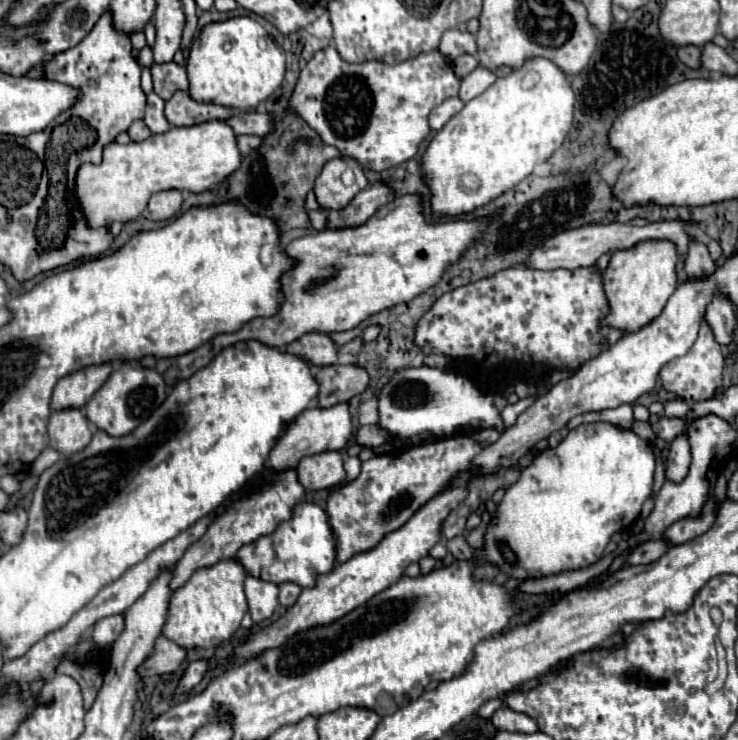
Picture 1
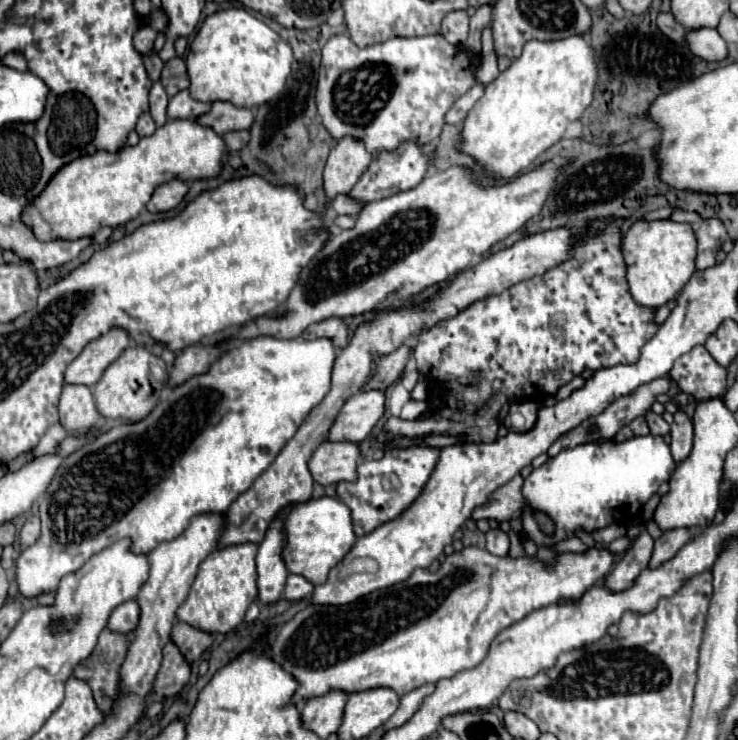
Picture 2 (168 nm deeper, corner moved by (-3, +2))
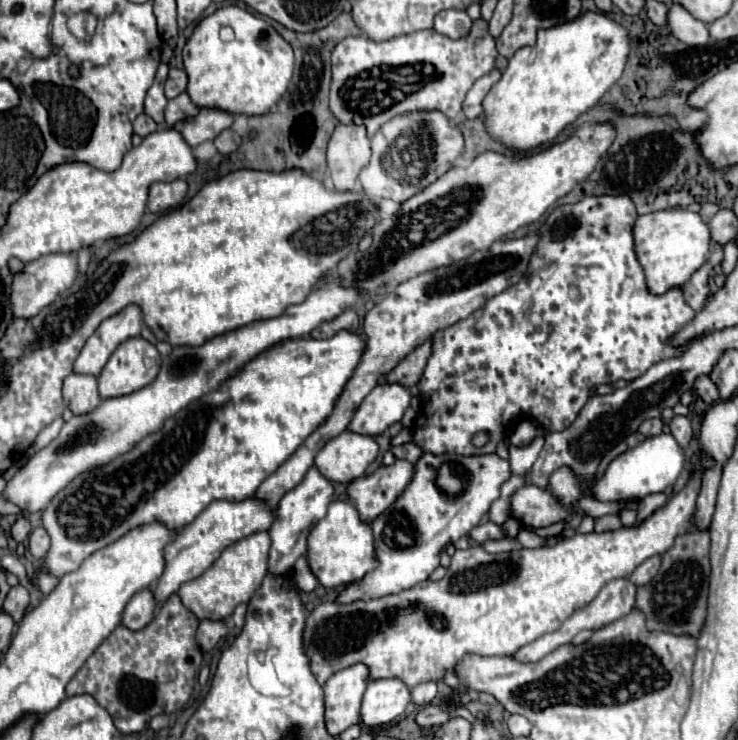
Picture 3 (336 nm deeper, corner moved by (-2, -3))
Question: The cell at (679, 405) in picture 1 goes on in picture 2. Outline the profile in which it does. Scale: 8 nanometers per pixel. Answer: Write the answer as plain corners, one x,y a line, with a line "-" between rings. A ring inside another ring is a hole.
677,411
675,421
671,425
673,459
677,459
677,463
681,463
691,453
691,447
693,447
693,423
683,411

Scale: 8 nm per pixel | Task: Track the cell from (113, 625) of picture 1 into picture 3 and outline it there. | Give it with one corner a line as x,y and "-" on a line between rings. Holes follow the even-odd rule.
142,590
126,604
122,614
122,626
128,630
140,630
144,628
156,614
156,600
152,590

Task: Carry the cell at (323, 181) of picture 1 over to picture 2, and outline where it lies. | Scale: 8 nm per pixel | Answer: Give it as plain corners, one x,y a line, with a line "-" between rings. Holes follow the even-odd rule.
351,135
339,139
339,143
331,149
327,167
325,167
325,193
329,199
349,193
365,167
369,167
373,155
365,149
361,139
355,139

